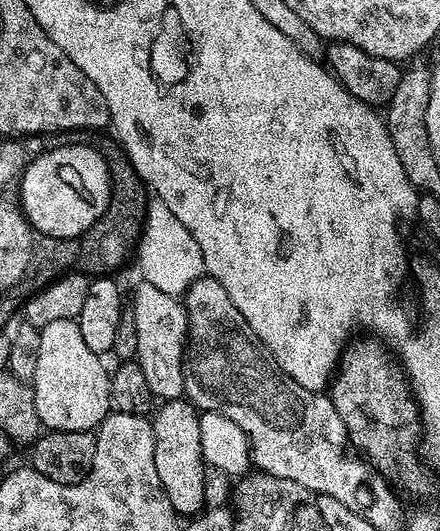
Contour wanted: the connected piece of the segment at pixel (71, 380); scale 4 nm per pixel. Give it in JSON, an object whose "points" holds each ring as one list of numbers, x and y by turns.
{"points":[[78,320,49,322,39,329,41,344,37,350,36,374,33,379,35,405,39,423,53,432,89,432,112,411,111,376,103,369,100,353,85,346]]}

